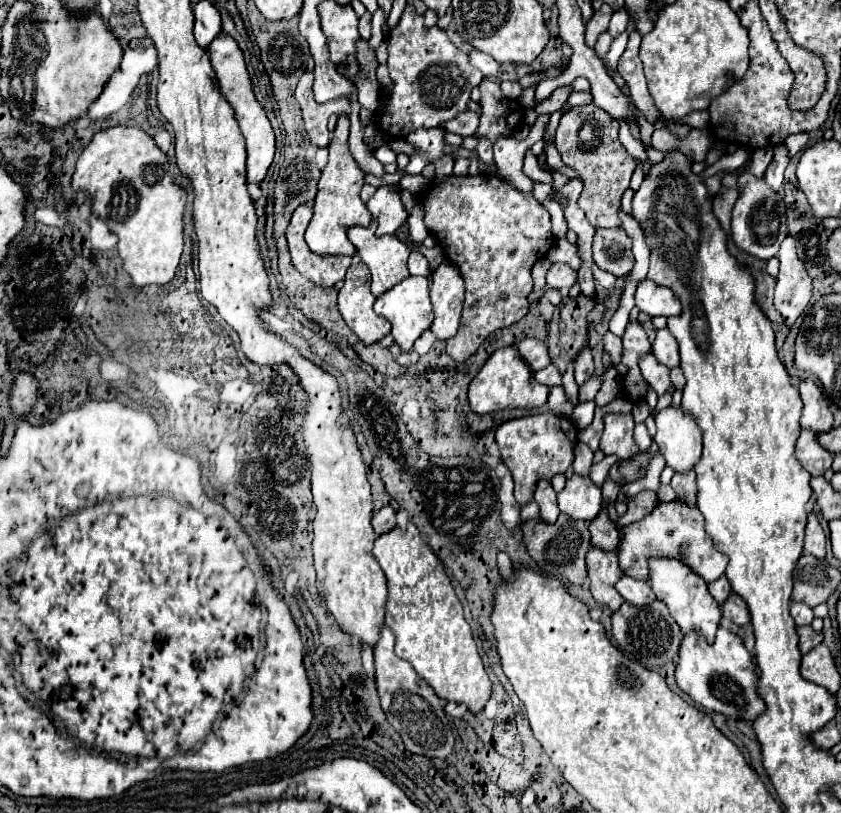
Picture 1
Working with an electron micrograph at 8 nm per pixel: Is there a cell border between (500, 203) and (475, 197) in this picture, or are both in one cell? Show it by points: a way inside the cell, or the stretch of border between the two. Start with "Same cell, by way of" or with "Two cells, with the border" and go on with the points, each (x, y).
Same cell, by way of (490, 203)

